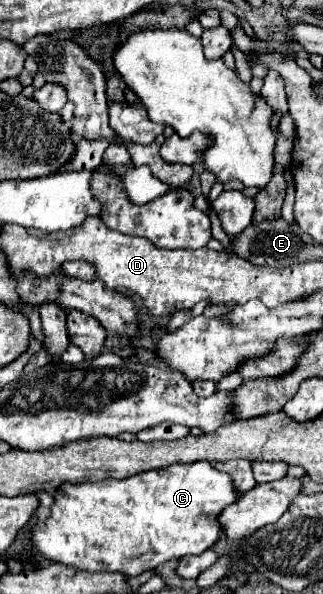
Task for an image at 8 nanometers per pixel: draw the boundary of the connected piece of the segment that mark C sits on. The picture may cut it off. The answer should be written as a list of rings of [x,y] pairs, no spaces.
[[[209,461],[169,465],[127,479],[103,479],[97,483],[79,485],[67,483],[55,497],[51,517],[33,527],[31,543],[51,561],[93,573],[119,571],[127,577],[137,577],[165,561],[177,561],[185,555],[201,555],[203,551],[211,549],[223,535],[223,525],[217,517],[237,497],[239,493],[233,487],[233,479],[227,473],[217,471]]]

